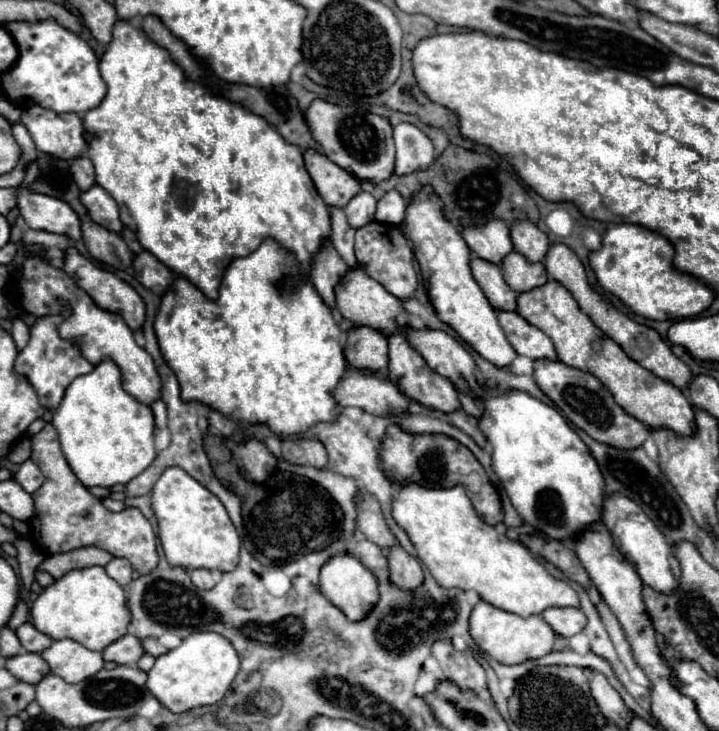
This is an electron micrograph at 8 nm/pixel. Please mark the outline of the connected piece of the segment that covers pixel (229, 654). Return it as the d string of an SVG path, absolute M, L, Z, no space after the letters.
M163 632L161 636L147 636L158 638L169 650L167 654L155 660L155 666L149 670L147 688L149 692L171 712L181 714L197 706L217 704L225 692L229 690L231 682L239 674L239 654L233 644L215 632L195 632L191 636L179 638L171 632Z

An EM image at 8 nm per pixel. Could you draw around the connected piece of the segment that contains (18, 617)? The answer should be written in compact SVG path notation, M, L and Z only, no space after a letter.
M21 600L19 604L17 604L17 608L15 608L15 612L13 612L13 616L11 616L11 620L9 620L9 628L11 630L15 630L17 626L21 626L25 620L27 620L27 614L29 614L29 608L27 608L27 604Z

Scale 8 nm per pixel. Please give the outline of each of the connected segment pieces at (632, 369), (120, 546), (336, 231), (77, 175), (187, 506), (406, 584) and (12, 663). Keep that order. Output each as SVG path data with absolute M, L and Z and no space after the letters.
M547 280L543 286L521 292L517 298L517 312L529 324L537 326L553 340L557 358L561 362L565 362L567 366L575 366L579 370L587 370L589 374L597 376L607 386L607 390L611 390L615 402L619 402L623 410L639 418L645 426L669 428L681 436L691 434L691 430L695 430L693 406L685 398L685 394L671 382L655 376L651 370L631 360L617 342L613 342L607 334L603 334L591 322L591 318L581 312L577 300L559 282Z
M47 422L45 428L31 438L31 460L41 468L45 482L33 492L35 514L29 520L29 526L33 528L33 540L45 554L61 554L83 546L97 546L107 550L111 556L127 558L139 574L149 574L153 568L157 568L157 536L151 522L139 512L139 508L111 512L101 504L101 500L89 494L69 468L53 424Z
M331 208L331 236L329 238L335 246L335 250L339 252L339 256L347 262L347 266L349 268L357 266L355 248L353 248L355 230L349 226L343 208Z
M79 156L71 160L71 174L81 190L89 190L95 184L95 170L87 156Z
M171 466L161 474L153 486L153 512L159 524L159 540L171 566L187 570L219 568L223 572L237 566L241 540L225 506L183 468Z
M401 544L387 548L389 578L403 590L415 590L423 582L423 570L417 558L409 556Z
M23 652L13 658L7 658L5 668L27 684L37 684L51 672L47 662L41 658L41 654L33 654L33 652Z

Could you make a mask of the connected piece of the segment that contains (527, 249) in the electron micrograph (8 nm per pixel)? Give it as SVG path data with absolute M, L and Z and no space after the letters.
M515 220L511 224L513 250L521 252L529 262L539 262L549 250L549 238L531 220Z

